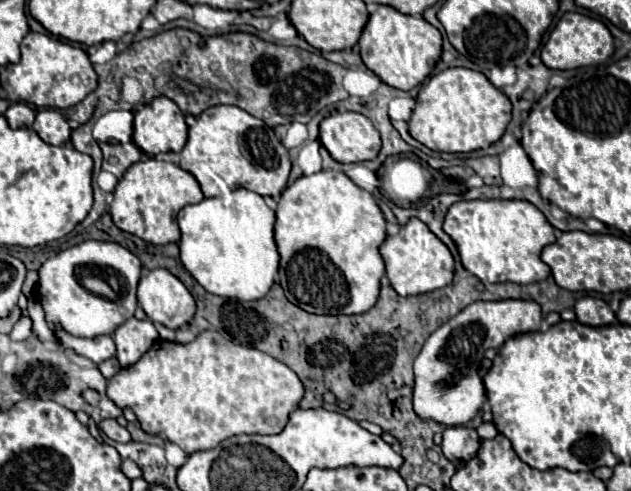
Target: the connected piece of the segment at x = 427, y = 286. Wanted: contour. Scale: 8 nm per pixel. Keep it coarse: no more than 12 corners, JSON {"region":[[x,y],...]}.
{"region":[[420,219],[386,237],[380,255],[402,297],[454,275],[448,247]]}

